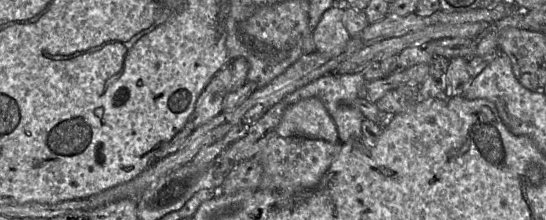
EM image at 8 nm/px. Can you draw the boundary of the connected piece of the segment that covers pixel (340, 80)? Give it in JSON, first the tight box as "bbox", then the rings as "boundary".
{"bbox":[282,73,366,143],"boundary":[[[331,73],[287,94],[282,101],[287,105],[291,105],[307,98],[317,98],[321,100],[337,126],[339,142],[346,143],[350,140],[361,139],[362,137],[362,123],[365,117],[360,110],[353,107],[353,102],[363,96],[363,89],[366,83],[363,73]]]}

